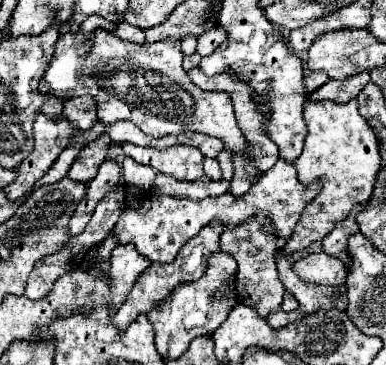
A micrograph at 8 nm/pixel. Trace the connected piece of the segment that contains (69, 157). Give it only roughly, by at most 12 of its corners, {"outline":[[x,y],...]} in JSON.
{"outline":[[74,143],[60,153],[50,173],[34,183],[36,187],[52,185],[64,179],[74,157],[86,143]]}

